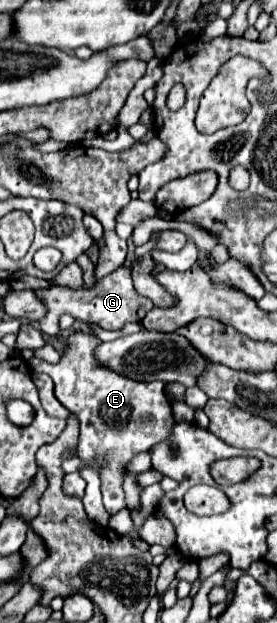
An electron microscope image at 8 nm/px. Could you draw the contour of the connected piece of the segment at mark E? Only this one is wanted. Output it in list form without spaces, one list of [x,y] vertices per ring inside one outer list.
[[[70,332],[64,340],[62,348],[62,358],[58,364],[48,364],[36,356],[28,360],[32,372],[44,372],[54,380],[56,388],[56,398],[64,408],[68,408],[76,418],[80,420],[80,438],[78,438],[78,456],[84,460],[84,464],[94,466],[98,460],[104,464],[98,468],[100,480],[102,480],[102,498],[104,498],[104,508],[108,514],[116,514],[118,510],[124,508],[124,490],[122,490],[122,480],[126,476],[124,468],[128,468],[128,460],[140,452],[150,452],[152,446],[158,442],[166,440],[172,434],[172,428],[176,424],[172,416],[172,408],[168,406],[168,398],[164,396],[164,382],[136,382],[128,380],[126,376],[120,376],[118,372],[112,372],[110,368],[104,368],[96,356],[94,350],[100,346],[100,338],[88,332]]]

